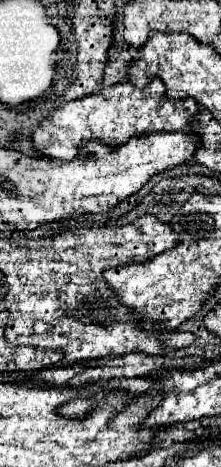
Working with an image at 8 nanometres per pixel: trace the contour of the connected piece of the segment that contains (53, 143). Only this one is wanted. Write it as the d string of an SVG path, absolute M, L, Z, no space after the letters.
M153 78L145 88L137 88L135 84L123 82L101 88L93 94L71 100L59 106L57 110L51 110L49 116L33 130L31 144L43 156L75 158L75 150L79 148L79 142L87 142L87 140L101 140L105 144L121 146L135 134L163 132L163 130L191 132L187 122L197 112L199 112L199 104L193 98L171 102L165 96L165 86L159 78Z

